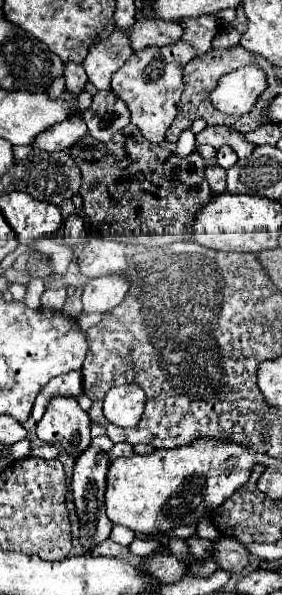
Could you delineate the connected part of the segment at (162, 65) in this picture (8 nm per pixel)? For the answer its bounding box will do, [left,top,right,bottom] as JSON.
[112,16,220,144]

